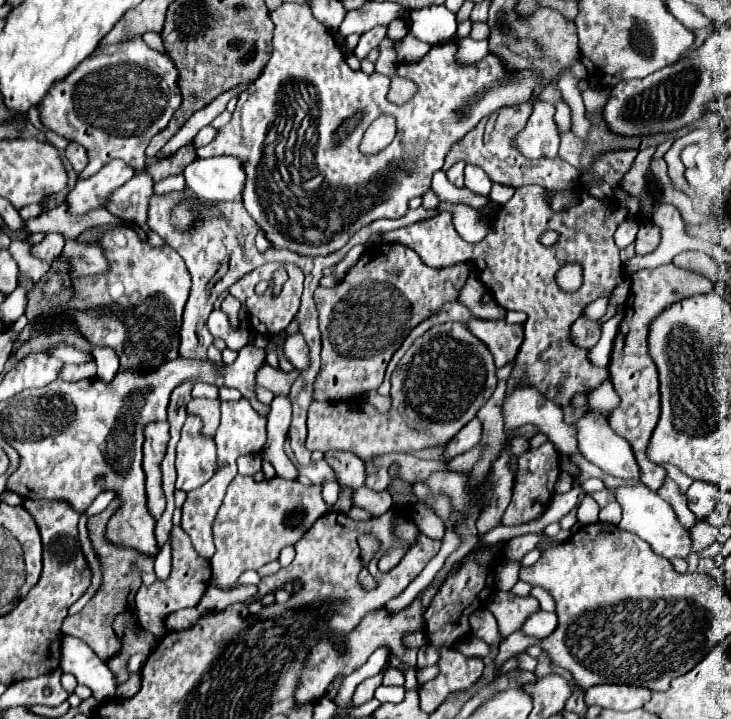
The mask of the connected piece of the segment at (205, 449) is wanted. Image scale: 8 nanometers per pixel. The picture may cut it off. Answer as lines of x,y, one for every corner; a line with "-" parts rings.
187,417
181,441
177,443
177,489
191,491
201,487
215,473
215,443
201,435
201,421

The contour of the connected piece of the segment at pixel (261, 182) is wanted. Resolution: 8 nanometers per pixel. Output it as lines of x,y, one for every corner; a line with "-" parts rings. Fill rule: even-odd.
283,3
279,9
271,11
269,15
271,15
271,19
273,19
273,23
275,23
273,57
271,57
269,63
265,65
261,77
255,81
255,87
253,87
253,83
251,83
251,87
245,91
245,95
241,93
231,123
225,125
223,129
219,129
217,135
215,135
215,139
213,139
209,145
197,147
197,157
233,155
233,157
237,157
237,159
243,161
243,169
245,169
245,175
247,175
245,189
243,189
243,203
245,203
249,215
251,215
251,217
257,221
257,225
265,231
265,237
269,239
269,243
271,243
273,247
277,247
277,249
291,249
291,251
301,253
301,255
329,255
329,253
341,249
341,247
349,241
349,237
351,237
353,233
357,233
361,227
369,225
371,221
383,219
383,217
387,217
387,219
399,219
399,217
403,217
403,215
407,213
407,209
409,209
407,201
413,199
413,197
423,197
423,193
427,193
427,191
431,189
431,177
433,177
433,173
435,173
437,169
443,167
445,155
447,155
447,153
451,151
451,147
453,147
455,143
459,143
483,117
487,117
487,115
491,115
493,111
503,109
503,107
507,107
507,105
509,105
509,107
511,107
511,105
521,105
521,103
529,103
529,101
533,101
533,99
535,99
535,101
543,101
543,103
551,103
551,105
557,105
559,101
565,101
561,89
559,89
557,83
555,83
555,79
543,83
541,91
535,95
535,87
537,87
539,81
541,81
541,73
535,71
533,67
531,67
531,69
517,69
517,71
511,71
511,69
505,67
503,59
499,59
499,57
493,55
493,53
487,55
487,59
483,59
483,63
479,63
479,67
471,67
471,69
467,69
467,71
461,71
461,67
455,67
455,43
451,41
451,43
443,43
443,45
439,45
439,47
431,47
431,51
429,51
423,59
419,59
419,61
415,61
415,63
401,63
401,65
397,67
397,75
399,75
399,77
407,77
407,79
413,79
415,83
419,83
419,93
417,93
407,105
397,107
397,105
393,105
393,103
387,99
391,79
389,79
387,75
377,73
377,71
371,73
371,75
367,75
365,71
353,71
353,69
345,63
345,55
343,55
341,47
335,45
333,33
331,33
321,21
317,21
317,19
313,17
313,13
311,13
311,9
309,9
307,5
-
311,85
313,85
315,91
317,91
317,109
311,109
-
357,111
363,111
363,113
365,113
363,123
361,123
345,141
341,141
341,143
335,147
335,129
341,125
343,119
347,119
349,115
353,115
353,113
357,113
-
381,115
393,115
393,117
397,119
397,137
395,137
395,141
393,141
387,149
383,149
383,151
377,153
377,155
367,157
367,155
363,155
363,153
359,151
359,143
361,143
361,137
363,137
363,133
367,131
367,127
373,123
373,119
377,119
377,117
381,117
-
291,163
293,163
297,175
301,177
301,189
297,191
297,193
299,193
299,199
295,199
295,203
305,203
305,205
289,205
289,165
291,165

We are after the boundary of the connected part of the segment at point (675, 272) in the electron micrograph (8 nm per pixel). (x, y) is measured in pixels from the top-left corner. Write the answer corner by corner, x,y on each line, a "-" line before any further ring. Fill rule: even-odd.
673,263
655,267
655,269
641,269
637,273
633,273
631,277
631,293
629,299
625,303
625,319
619,325
619,333
615,337
615,345
613,345
613,355
611,355
611,363
609,363
609,371
611,371
611,381
615,385
615,391
621,397
619,407
611,413
609,417
609,425
611,429
625,437
633,451
635,457
639,459
639,467
643,471
641,475
641,483
645,483
651,491
659,489
659,485
663,485
665,479
665,469
657,463
653,463
651,459
647,459
647,445
651,439
651,433
659,421
659,405
661,405
661,397
659,397
659,375
657,375
657,367
655,361
649,355
649,327
651,323
673,303
683,301
685,297
697,295
697,293
709,293
713,289
713,283
693,271
685,271
675,267

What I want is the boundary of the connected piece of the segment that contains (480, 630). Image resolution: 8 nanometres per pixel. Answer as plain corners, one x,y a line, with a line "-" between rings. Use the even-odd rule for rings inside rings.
483,607
483,611
477,611
475,615
471,615
471,633
487,643
501,643
505,637
499,633
495,615
491,615
491,611
487,607

